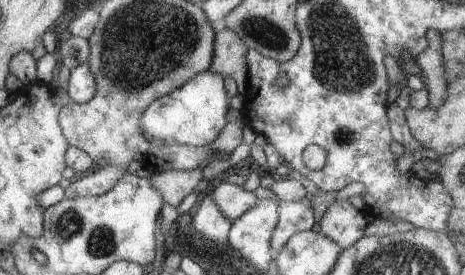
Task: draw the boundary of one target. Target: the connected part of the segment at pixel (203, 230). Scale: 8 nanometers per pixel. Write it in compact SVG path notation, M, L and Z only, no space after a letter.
M205 196L199 202L199 208L195 214L193 213L191 224L203 238L207 238L219 246L228 242L232 221L221 214L221 210L215 206L211 196Z

